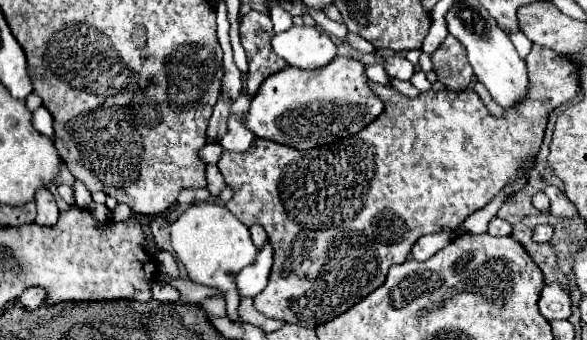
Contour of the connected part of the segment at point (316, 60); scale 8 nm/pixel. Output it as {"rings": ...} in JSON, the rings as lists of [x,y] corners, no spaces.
{"rings":[[[290,27],[284,33],[272,37],[272,49],[290,67],[296,69],[320,69],[336,57],[336,45],[332,37],[320,27]]]}

